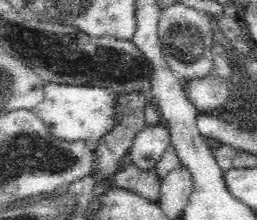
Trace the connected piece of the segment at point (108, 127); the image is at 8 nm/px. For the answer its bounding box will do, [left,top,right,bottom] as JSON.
[32,83,117,151]

